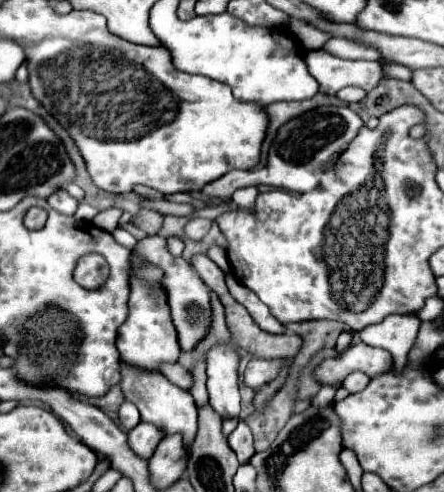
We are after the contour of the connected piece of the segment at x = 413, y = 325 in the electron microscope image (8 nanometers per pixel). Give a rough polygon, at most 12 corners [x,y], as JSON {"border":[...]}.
{"border":[[392,314],[364,328],[360,338],[388,350],[402,368],[420,320]]}

